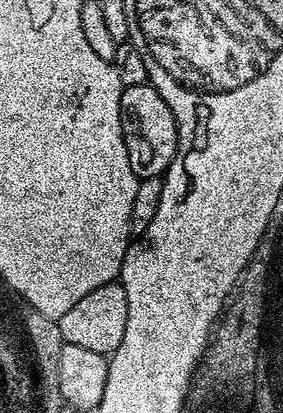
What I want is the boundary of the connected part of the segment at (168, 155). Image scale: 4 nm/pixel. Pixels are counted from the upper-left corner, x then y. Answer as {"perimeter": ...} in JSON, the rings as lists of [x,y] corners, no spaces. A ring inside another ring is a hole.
{"perimeter":[[[127,85],[120,95],[120,115],[124,131],[124,147],[128,147],[128,163],[139,179],[162,177],[178,153],[178,132],[168,103],[160,99],[153,85]]]}

